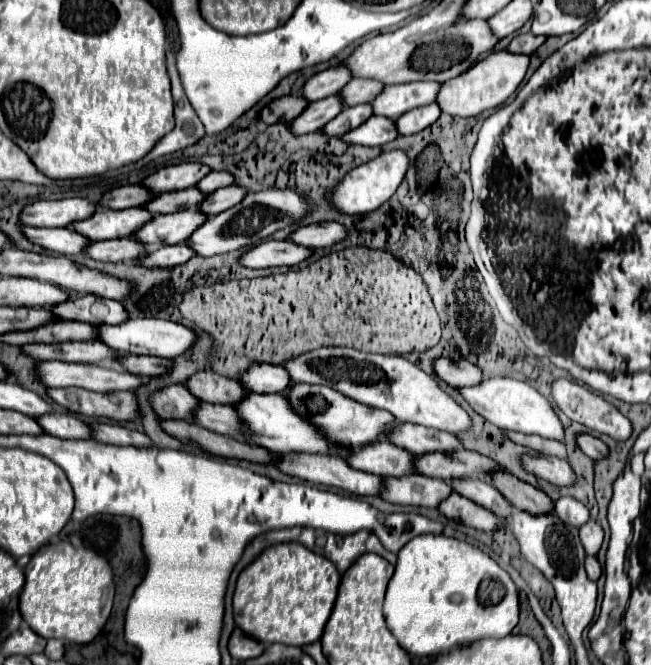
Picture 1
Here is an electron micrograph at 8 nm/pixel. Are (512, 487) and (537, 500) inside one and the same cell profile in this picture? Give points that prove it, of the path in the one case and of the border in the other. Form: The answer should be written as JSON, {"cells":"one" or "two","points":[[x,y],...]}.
{"cells":"one","points":[[537,499]]}

